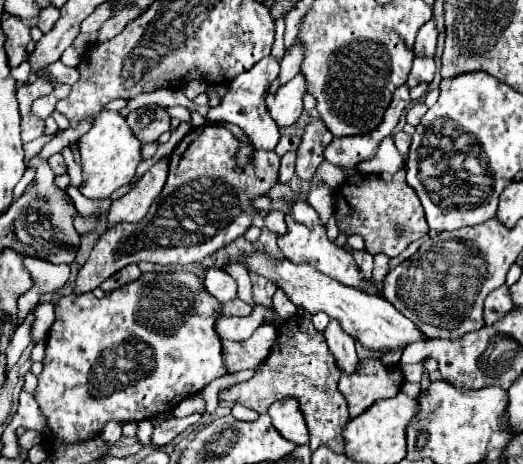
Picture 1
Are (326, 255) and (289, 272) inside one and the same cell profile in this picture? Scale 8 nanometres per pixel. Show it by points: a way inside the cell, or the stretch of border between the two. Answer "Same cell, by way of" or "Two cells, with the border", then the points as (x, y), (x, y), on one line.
Two cells, with the border (284, 258), (294, 262), (294, 264), (310, 264), (311, 267), (316, 268), (323, 275), (338, 280), (339, 283), (345, 284), (347, 287), (351, 287)

